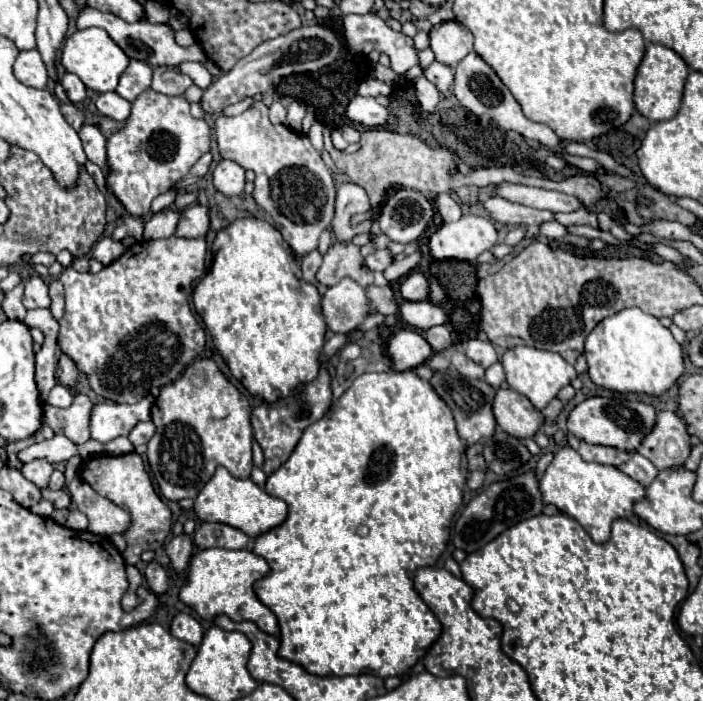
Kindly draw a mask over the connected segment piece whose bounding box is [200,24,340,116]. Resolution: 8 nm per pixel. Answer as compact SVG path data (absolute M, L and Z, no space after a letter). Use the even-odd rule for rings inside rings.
M306 24L298 30L292 30L284 36L272 38L256 46L248 56L244 56L230 72L220 74L214 78L214 82L204 90L204 96L200 100L202 110L212 114L222 114L222 110L234 102L240 102L246 96L262 94L266 92L276 80L290 76L290 74L304 74L304 72L316 72L328 64L334 62L334 58L340 52L340 42L334 36L334 32L320 24Z

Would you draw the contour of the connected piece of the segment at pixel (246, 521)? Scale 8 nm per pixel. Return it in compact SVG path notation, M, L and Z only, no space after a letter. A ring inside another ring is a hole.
M222 466L216 468L214 476L208 480L208 484L202 488L202 492L198 492L194 510L196 510L196 516L200 520L204 520L204 522L222 522L222 524L234 526L234 528L246 532L250 538L276 528L288 516L288 506L286 506L284 500L272 498L260 486L256 486L252 480L234 478Z

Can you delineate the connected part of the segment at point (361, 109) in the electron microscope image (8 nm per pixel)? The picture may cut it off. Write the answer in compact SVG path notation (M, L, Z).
M354 96L348 104L346 114L354 124L362 124L366 128L384 126L388 120L388 110L380 106L374 98L364 98L364 96Z

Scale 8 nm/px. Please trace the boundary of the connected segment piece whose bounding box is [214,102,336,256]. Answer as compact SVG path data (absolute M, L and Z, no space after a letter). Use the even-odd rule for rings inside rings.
M254 102L246 112L238 116L218 116L214 122L218 134L218 150L226 160L234 160L246 170L256 172L254 200L274 220L284 240L290 244L296 256L306 256L318 248L318 238L330 228L334 218L336 188L328 166L314 150L308 136L294 132L284 124L272 124L268 120L268 106Z

